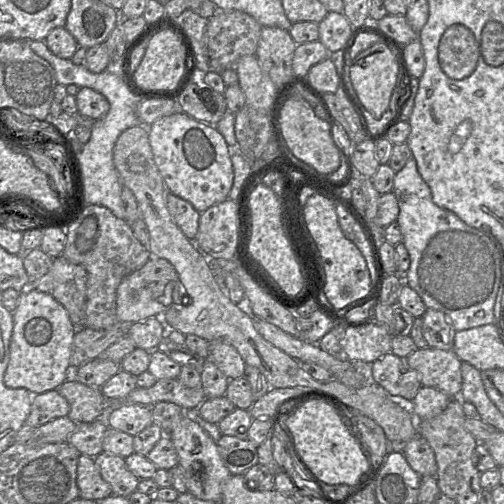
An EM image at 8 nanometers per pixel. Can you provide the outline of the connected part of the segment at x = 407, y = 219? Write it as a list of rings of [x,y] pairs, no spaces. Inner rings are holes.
[[[410,157],[405,166],[395,174],[392,191],[396,195],[399,204],[399,215],[397,218],[397,223],[401,229],[402,243],[405,245],[410,257],[409,269],[404,276],[401,276],[403,278],[403,285],[407,284],[413,290],[415,290],[423,300],[427,309],[432,308],[442,311],[456,331],[462,331],[491,323],[494,324],[494,308],[501,282],[501,264],[496,243],[490,237],[490,234],[482,233],[481,231],[468,226],[453,212],[436,205],[432,199],[431,190],[420,175],[417,169],[416,160],[413,157]]]

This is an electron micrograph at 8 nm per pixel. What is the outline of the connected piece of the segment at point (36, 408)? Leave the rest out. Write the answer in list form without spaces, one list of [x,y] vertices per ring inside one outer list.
[[[51,390],[43,394],[32,395],[31,412],[25,423],[33,428],[38,428],[55,419],[68,416],[68,414],[68,401],[58,390]]]

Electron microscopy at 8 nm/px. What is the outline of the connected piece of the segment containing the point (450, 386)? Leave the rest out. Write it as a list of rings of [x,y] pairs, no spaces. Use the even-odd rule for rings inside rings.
[[[428,346],[416,349],[406,361],[418,373],[422,386],[435,388],[452,398],[459,398],[462,390],[462,361],[453,350]]]

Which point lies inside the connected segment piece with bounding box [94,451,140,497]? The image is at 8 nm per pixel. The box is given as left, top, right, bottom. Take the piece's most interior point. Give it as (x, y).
(113, 468)

